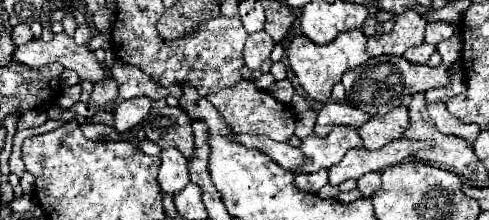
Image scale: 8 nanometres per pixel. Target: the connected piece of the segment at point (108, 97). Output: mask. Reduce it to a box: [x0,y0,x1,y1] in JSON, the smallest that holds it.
[88,77,118,107]

